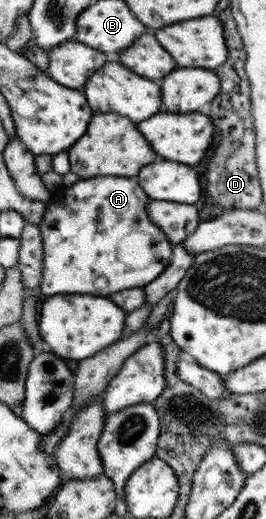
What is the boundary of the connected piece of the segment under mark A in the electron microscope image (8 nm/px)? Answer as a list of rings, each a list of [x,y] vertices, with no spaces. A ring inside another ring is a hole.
[[[97,176],[79,179],[71,186],[53,191],[45,209],[45,217],[38,225],[43,237],[44,258],[39,285],[42,297],[60,293],[110,295],[122,289],[144,288],[145,284],[152,284],[158,279],[169,267],[173,245],[167,235],[149,220],[148,197],[140,189],[136,177]]]

